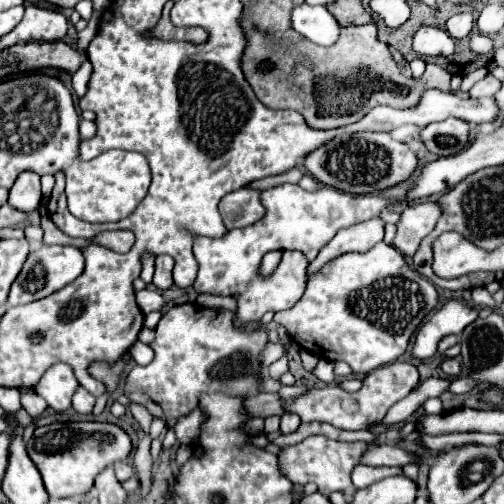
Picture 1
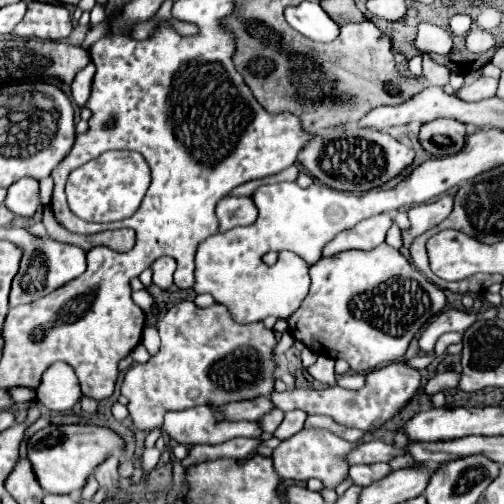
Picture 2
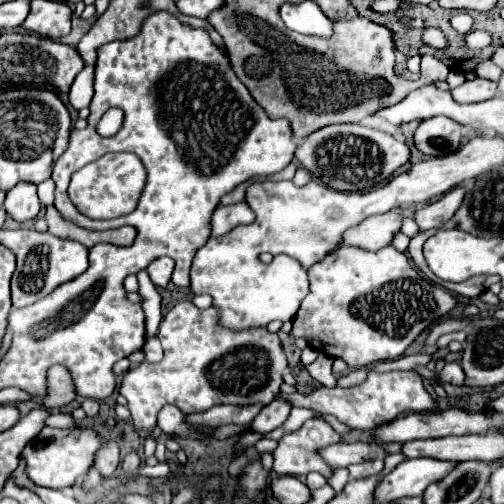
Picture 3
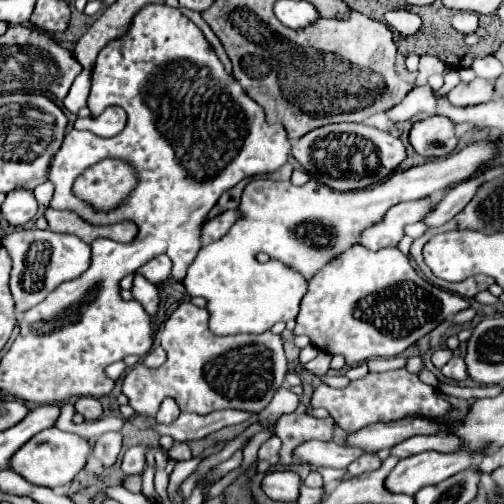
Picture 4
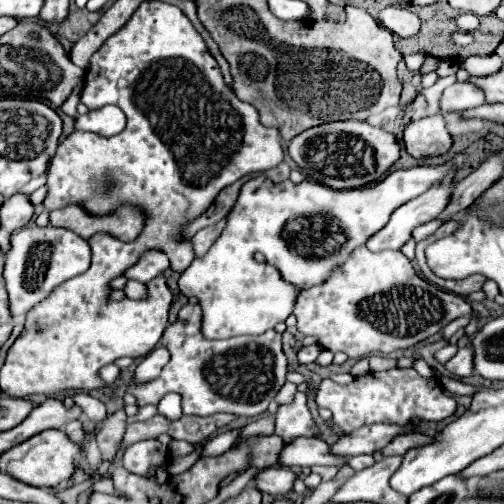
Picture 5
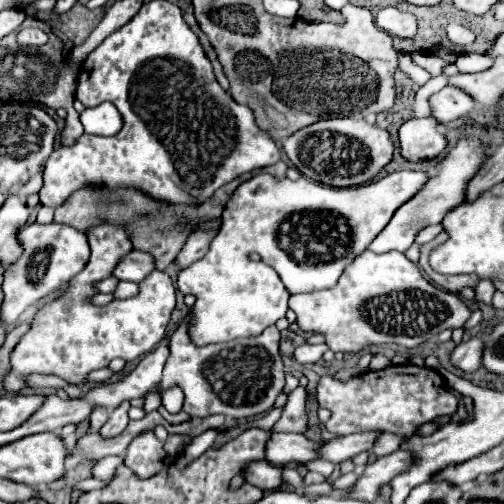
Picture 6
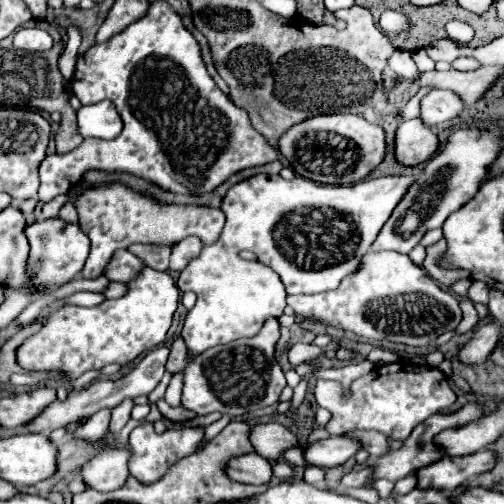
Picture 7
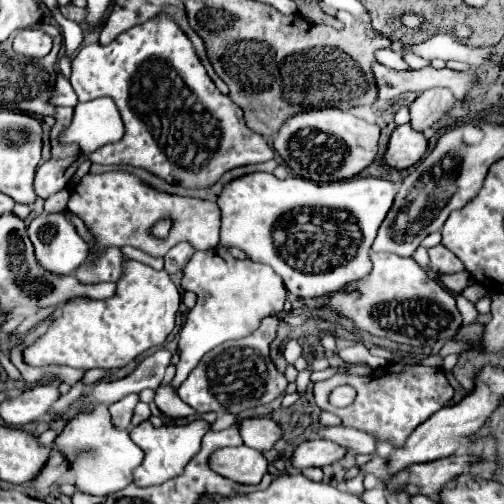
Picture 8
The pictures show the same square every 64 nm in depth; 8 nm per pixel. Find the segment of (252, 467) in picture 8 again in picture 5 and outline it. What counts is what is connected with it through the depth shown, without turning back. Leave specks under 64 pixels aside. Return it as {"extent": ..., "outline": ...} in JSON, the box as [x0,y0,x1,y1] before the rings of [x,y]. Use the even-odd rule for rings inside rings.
{"extent":[252,466,296,498],"outline":[[[272,466],[272,468],[260,470],[256,474],[256,478],[252,480],[252,484],[260,492],[266,492],[266,494],[270,494],[274,498],[280,498],[280,496],[286,496],[286,494],[292,492],[294,480],[296,480],[296,474],[290,468]]]}

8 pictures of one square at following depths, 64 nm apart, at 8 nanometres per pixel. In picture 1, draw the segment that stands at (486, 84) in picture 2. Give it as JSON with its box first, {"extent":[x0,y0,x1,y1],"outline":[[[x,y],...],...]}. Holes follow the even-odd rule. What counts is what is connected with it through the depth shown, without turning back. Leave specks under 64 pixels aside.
{"extent":[470,74,500,98],"outline":[[[488,74],[484,80],[480,80],[478,84],[474,84],[472,86],[472,90],[470,90],[470,96],[472,98],[482,98],[482,96],[494,96],[496,92],[498,92],[498,88],[500,88],[500,82],[492,76],[492,74]]]}

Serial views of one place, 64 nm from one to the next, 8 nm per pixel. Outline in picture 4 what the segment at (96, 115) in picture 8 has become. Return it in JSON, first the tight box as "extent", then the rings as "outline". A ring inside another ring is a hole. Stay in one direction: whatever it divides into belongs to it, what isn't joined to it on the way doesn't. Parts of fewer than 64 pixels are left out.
{"extent":[74,106,126,136],"outline":[[[120,106],[106,108],[98,118],[78,118],[74,122],[76,130],[90,130],[98,136],[116,136],[126,124],[126,112]]]}

